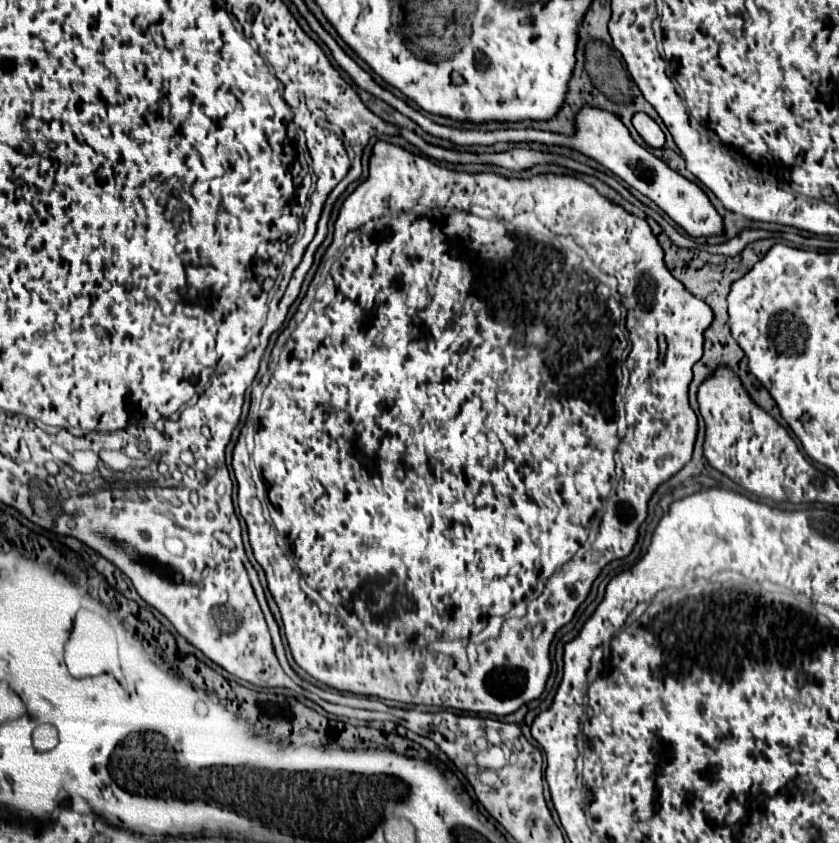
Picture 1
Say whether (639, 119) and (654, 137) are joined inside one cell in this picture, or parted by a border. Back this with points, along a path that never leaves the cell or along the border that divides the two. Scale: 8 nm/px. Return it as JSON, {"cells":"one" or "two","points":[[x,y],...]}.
{"cells":"one","points":[[646,128]]}

